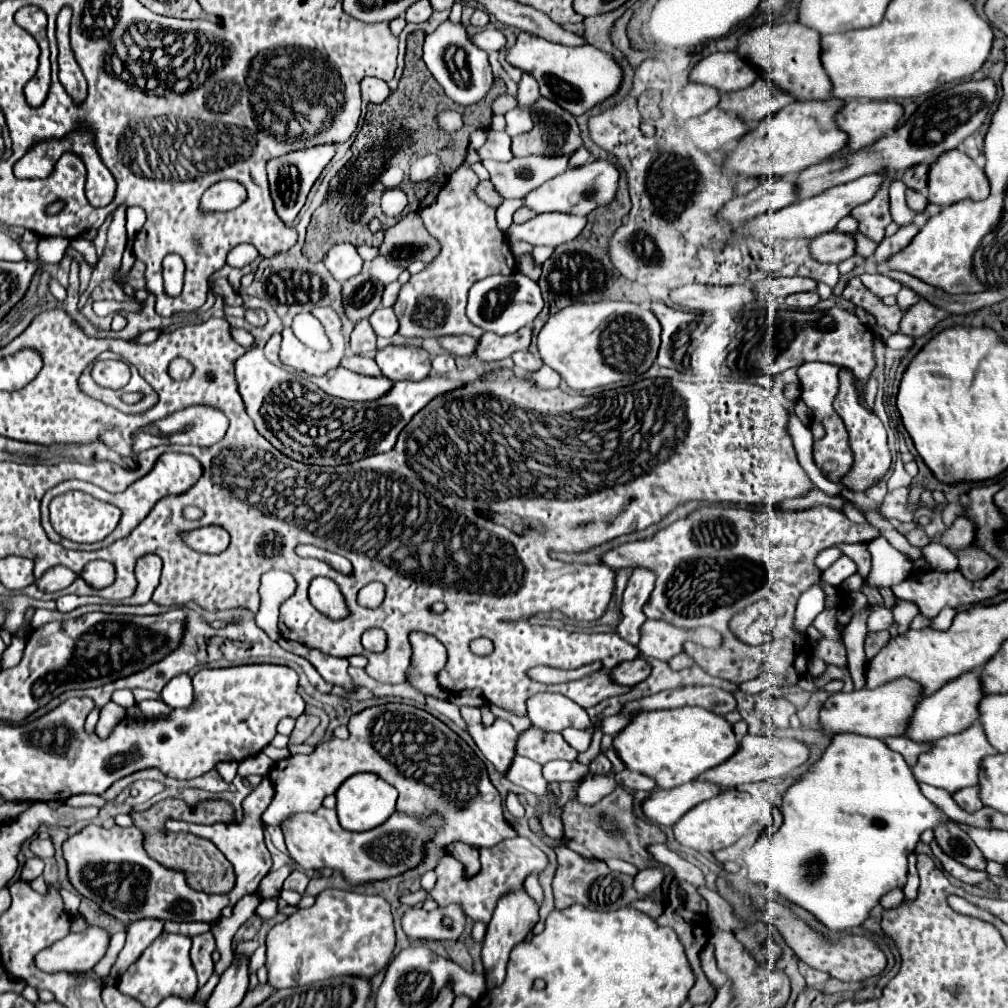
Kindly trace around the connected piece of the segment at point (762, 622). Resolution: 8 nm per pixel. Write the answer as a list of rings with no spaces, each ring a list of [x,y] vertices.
[[[766,601],[752,603],[738,611],[730,623],[730,631],[736,639],[748,645],[760,645],[768,643],[772,639],[774,627],[776,627],[776,613],[768,607]]]

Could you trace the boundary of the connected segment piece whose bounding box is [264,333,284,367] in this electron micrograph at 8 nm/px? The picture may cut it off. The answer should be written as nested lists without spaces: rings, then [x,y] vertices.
[[[274,333],[274,335],[270,337],[270,341],[266,343],[266,347],[264,347],[264,355],[266,355],[266,359],[268,359],[270,363],[274,363],[274,365],[280,365],[280,367],[284,367],[284,365],[280,363],[280,359],[278,359],[278,349],[280,349],[280,341],[282,341],[282,335],[280,335],[280,333]]]

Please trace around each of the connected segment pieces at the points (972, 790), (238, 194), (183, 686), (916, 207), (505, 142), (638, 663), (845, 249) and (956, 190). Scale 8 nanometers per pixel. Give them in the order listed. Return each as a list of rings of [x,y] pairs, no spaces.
[[[968,787],[968,789],[960,789],[960,793],[952,795],[954,801],[968,813],[974,813],[982,807],[980,799],[978,799],[978,787]]]
[[[218,181],[214,183],[200,201],[202,211],[214,213],[214,211],[230,211],[232,207],[238,207],[246,199],[246,189],[238,181]]]
[[[176,675],[168,685],[162,689],[160,699],[170,707],[188,707],[194,701],[194,687],[190,675]]]
[[[908,189],[908,191],[906,191],[906,203],[908,203],[908,207],[910,207],[912,211],[920,213],[920,211],[924,211],[924,207],[928,205],[928,199],[926,199],[922,193],[916,193],[916,191]]]
[[[490,133],[488,141],[476,151],[480,159],[494,159],[494,161],[508,161],[512,159],[510,151],[510,137],[506,133]]]
[[[636,658],[632,661],[624,661],[612,669],[610,677],[612,681],[623,686],[633,686],[634,683],[644,681],[651,673],[651,667],[647,661]]]
[[[838,231],[814,237],[808,247],[810,247],[810,257],[820,263],[840,263],[854,255],[852,235],[844,235]]]
[[[950,149],[942,153],[928,171],[928,199],[940,207],[948,207],[962,199],[980,201],[988,197],[990,185],[980,167],[962,151]]]

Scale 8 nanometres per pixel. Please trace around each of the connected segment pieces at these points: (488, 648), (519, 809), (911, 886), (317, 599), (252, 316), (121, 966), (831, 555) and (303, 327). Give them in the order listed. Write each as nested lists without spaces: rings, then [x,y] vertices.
[[[478,638],[470,643],[470,649],[473,653],[485,656],[490,654],[494,647],[493,643],[487,638]]]
[[[509,793],[505,800],[506,807],[512,813],[512,815],[517,818],[523,818],[525,815],[525,808],[520,803],[518,796],[514,793]]]
[[[910,855],[908,857],[908,883],[904,887],[904,903],[912,903],[916,899],[918,885],[920,885],[920,879],[916,873],[916,855]]]
[[[316,579],[316,581],[312,581],[312,585],[308,589],[308,595],[310,595],[312,605],[316,605],[316,609],[326,613],[328,617],[332,617],[332,619],[346,617],[344,597],[342,597],[336,583],[332,583],[328,579],[320,579],[320,581]]]
[[[252,309],[252,311],[246,311],[246,321],[250,325],[256,325],[256,327],[264,327],[266,325],[266,313],[262,309]]]
[[[136,921],[128,925],[126,945],[118,953],[118,959],[112,967],[114,977],[120,977],[128,969],[128,965],[132,965],[144,953],[144,949],[162,933],[162,925],[162,921]]]
[[[824,549],[818,557],[816,557],[816,567],[828,567],[832,565],[842,553],[838,549]]]
[[[312,313],[296,315],[294,323],[292,323],[292,331],[304,345],[308,345],[316,351],[330,351],[332,349],[330,339],[326,337],[322,323]]]

